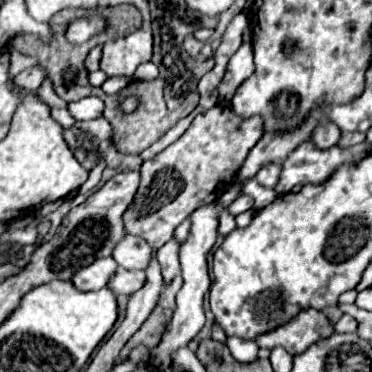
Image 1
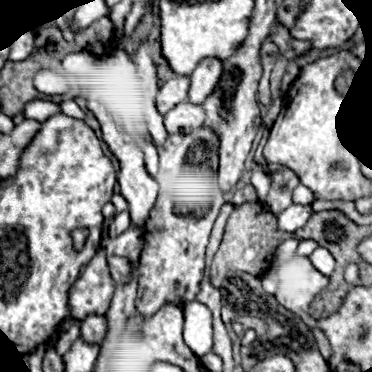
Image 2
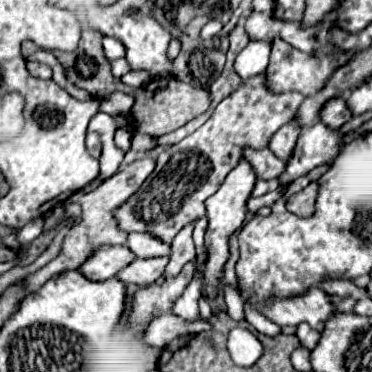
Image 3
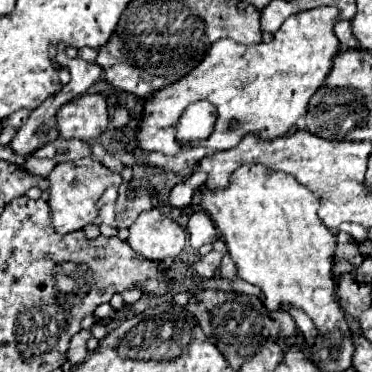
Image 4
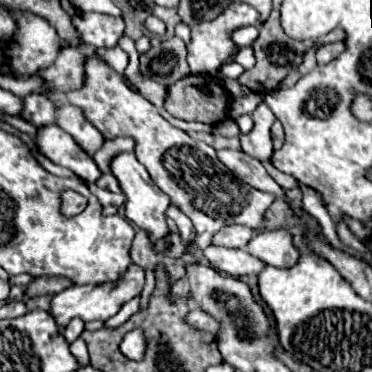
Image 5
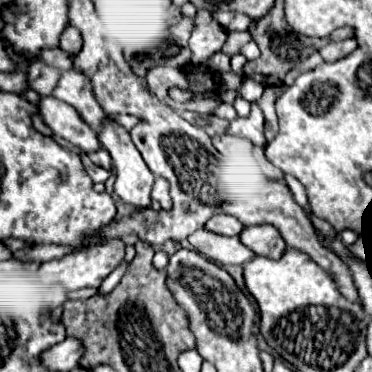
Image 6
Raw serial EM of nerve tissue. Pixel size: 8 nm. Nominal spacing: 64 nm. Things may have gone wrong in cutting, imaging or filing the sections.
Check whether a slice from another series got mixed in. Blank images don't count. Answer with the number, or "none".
4

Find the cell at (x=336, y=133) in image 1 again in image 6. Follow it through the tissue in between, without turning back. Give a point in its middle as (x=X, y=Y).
(x=41, y=78)

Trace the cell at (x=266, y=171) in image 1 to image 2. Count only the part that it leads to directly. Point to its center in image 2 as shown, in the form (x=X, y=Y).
(x=119, y=267)

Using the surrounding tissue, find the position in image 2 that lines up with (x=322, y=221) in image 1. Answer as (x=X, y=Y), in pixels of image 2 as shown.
(x=41, y=255)

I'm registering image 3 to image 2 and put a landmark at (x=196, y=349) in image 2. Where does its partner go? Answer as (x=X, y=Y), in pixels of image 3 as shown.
(x=267, y=44)

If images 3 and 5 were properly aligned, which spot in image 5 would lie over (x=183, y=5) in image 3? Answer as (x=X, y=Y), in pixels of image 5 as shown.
(x=177, y=0)

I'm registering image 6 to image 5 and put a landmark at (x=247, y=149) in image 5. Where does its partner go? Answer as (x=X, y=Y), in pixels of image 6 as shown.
(x=241, y=139)

